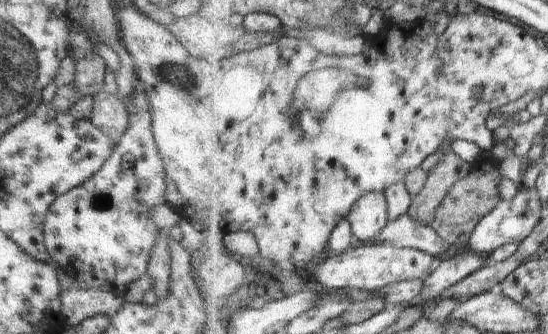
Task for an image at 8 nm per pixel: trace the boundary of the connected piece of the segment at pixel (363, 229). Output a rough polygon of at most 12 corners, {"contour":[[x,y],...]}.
{"contour":[[367,192],[348,215],[357,240],[390,222],[386,192]]}

